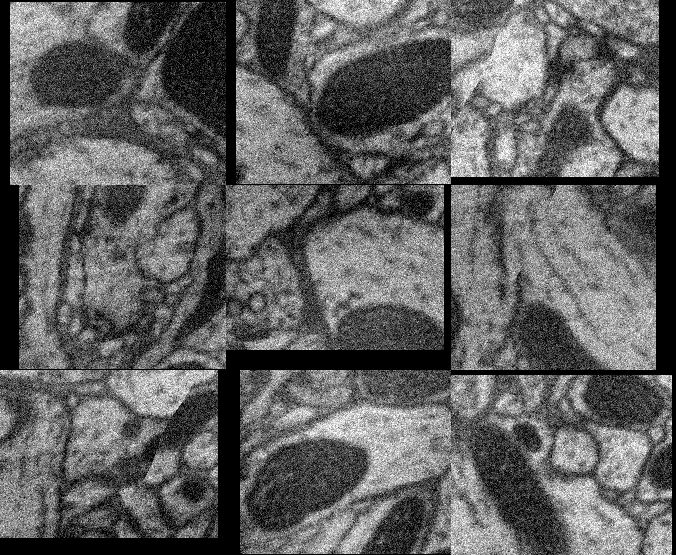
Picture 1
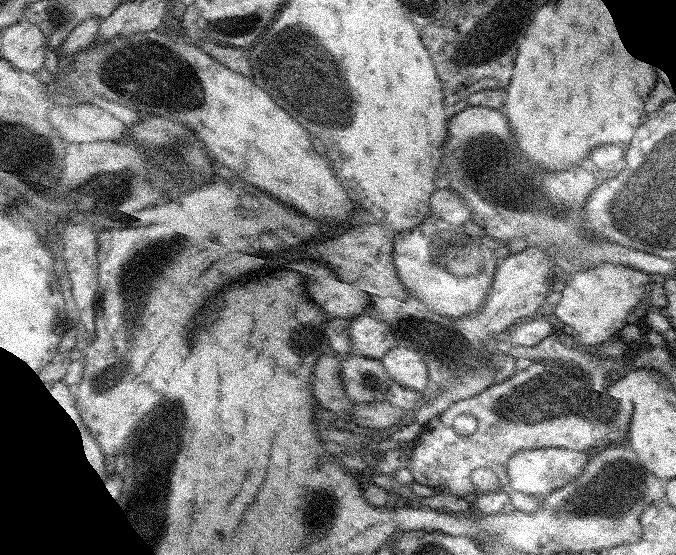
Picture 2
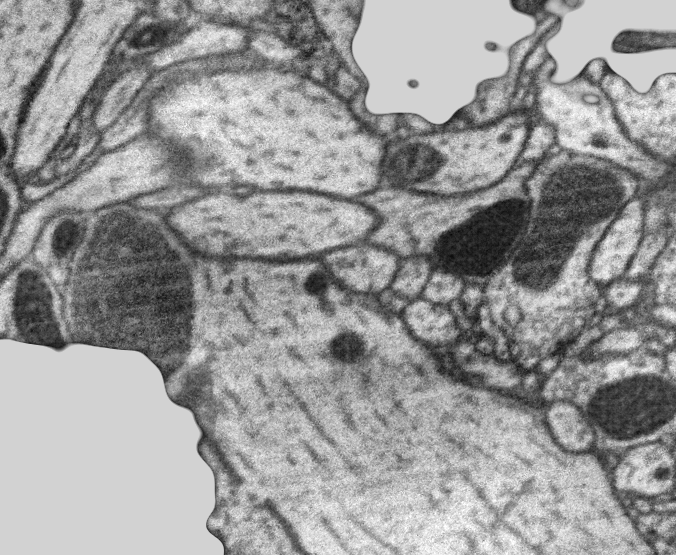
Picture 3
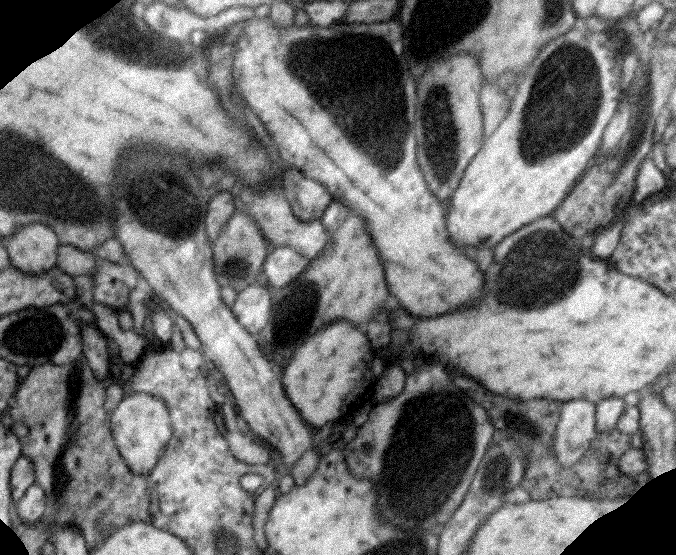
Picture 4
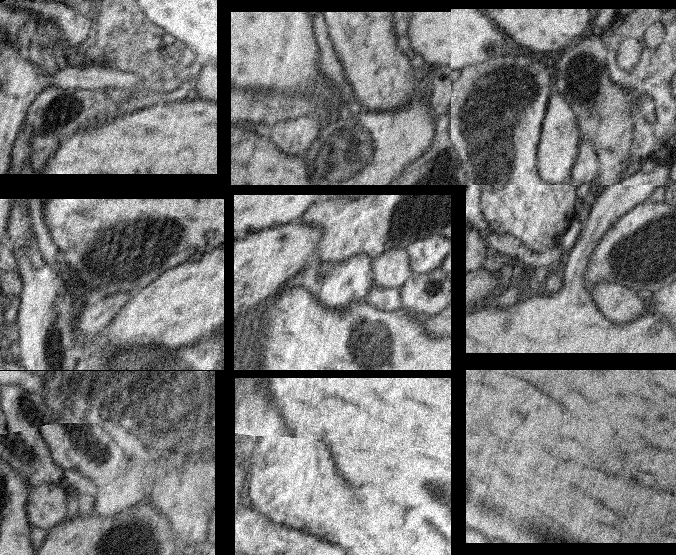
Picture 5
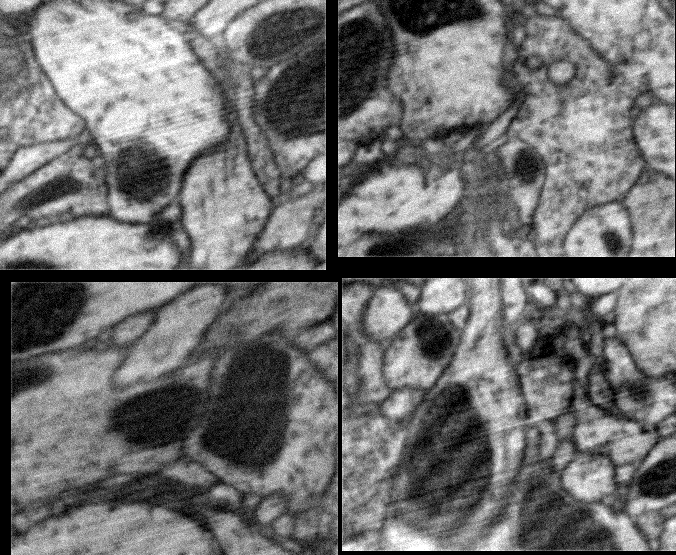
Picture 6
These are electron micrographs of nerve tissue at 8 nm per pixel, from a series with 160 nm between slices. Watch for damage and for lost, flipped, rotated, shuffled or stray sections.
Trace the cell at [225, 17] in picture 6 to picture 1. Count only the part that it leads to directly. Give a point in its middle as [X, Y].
[425, 199]

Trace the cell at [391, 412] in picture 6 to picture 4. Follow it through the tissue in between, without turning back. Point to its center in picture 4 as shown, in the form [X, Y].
[221, 207]

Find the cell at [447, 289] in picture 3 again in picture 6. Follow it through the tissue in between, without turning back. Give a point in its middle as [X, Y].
[442, 294]

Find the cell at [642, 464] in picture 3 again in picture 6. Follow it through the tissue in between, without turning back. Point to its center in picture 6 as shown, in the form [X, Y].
[627, 442]

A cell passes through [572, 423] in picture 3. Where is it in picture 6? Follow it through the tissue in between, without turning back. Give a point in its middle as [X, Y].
[590, 477]

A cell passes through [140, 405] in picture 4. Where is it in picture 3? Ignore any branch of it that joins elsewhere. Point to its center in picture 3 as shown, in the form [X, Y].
[612, 258]

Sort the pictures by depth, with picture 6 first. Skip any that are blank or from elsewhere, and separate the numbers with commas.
6, 4, 1, 2, 5, 3

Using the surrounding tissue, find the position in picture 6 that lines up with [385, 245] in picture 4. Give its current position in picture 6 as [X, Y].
[275, 290]

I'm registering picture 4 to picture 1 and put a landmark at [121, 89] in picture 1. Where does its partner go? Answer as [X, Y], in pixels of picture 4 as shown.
[423, 15]

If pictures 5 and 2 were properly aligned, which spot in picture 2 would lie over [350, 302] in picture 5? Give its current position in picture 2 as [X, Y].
[342, 306]

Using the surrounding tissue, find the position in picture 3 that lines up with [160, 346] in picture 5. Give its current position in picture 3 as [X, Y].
[170, 259]

